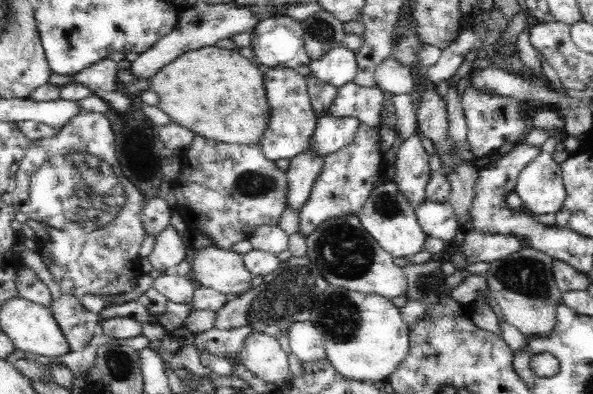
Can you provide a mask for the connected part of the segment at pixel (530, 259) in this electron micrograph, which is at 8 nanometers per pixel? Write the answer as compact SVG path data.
M524 247L502 259L491 261L486 273L492 298L498 303L505 321L524 336L548 336L557 323L556 311L562 295L552 273L553 260L544 252Z

